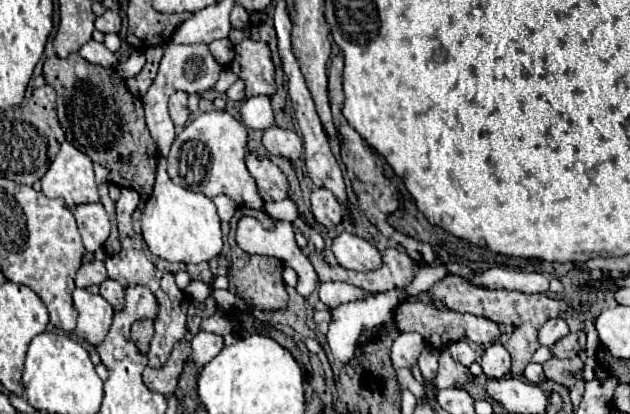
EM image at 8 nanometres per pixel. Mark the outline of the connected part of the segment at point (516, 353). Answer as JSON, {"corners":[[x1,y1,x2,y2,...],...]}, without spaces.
{"corners":[[446,275,442,281,438,281,432,287,432,297,440,303,444,303,448,309,458,313,474,313,486,319,492,319,500,325,516,325,514,333,510,337,510,357,512,357,512,377,518,377,524,373,524,367,532,361,534,351,540,347,536,341,538,329,552,317,558,317,562,311,566,311,566,305,560,299,550,299,548,295,528,295,522,291,488,291,488,289,476,289,470,285,464,277,458,275]]}

